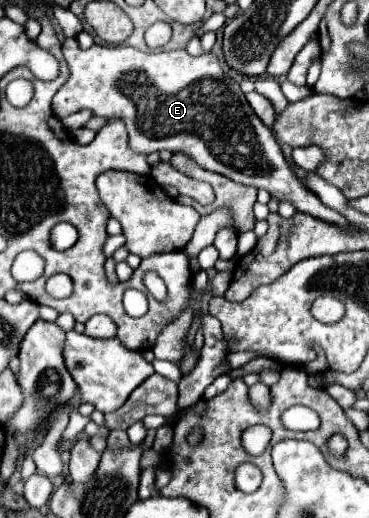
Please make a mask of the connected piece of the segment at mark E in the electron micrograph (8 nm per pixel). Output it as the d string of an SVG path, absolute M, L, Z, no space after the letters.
M75 38L63 40L63 58L69 66L69 78L53 96L53 114L63 120L79 110L91 110L93 116L103 118L121 118L127 124L129 144L135 152L185 152L193 158L201 168L209 172L217 172L221 176L229 176L235 182L265 188L271 198L277 202L289 202L295 206L297 212L315 216L327 224L335 224L339 228L349 230L351 224L335 210L321 204L313 192L309 192L301 180L293 174L291 166L281 154L279 144L273 138L273 132L263 126L263 122L253 114L245 94L241 92L239 84L229 80L219 60L213 54L203 54L199 58L189 56L185 50L171 50L161 54L149 54L133 46L99 46L93 44L89 50L81 50Z

